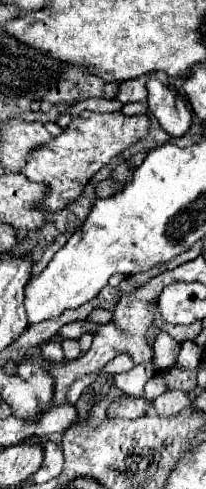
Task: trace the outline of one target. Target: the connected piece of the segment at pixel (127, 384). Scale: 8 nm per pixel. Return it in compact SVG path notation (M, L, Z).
M136 365L134 369L130 369L126 373L114 375L112 383L132 397L144 397L144 385L148 383L148 379L152 375L154 375L152 365Z

